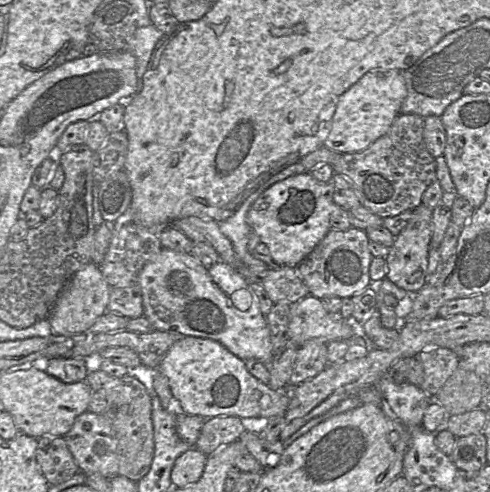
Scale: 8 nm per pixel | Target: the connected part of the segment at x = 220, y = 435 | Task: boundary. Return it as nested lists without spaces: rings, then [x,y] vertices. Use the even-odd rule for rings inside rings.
[[[213,417],[206,419],[194,447],[208,456],[219,447],[223,447],[238,440],[245,432],[245,428],[247,428],[248,431],[259,434],[260,428],[258,424],[248,424],[249,420],[257,419],[258,418],[239,417]]]

